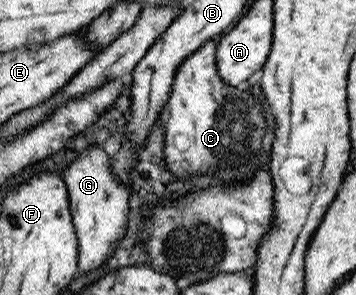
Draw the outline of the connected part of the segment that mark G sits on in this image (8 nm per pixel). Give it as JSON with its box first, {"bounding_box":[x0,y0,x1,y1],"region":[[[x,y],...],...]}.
{"bounding_box":[62,145,130,273],"region":[[[93,145],[93,149],[88,147],[82,151],[62,176],[68,189],[71,215],[79,244],[78,273],[90,273],[98,269],[101,263],[115,254],[127,233],[130,190],[112,173],[110,159],[103,146]]]}

